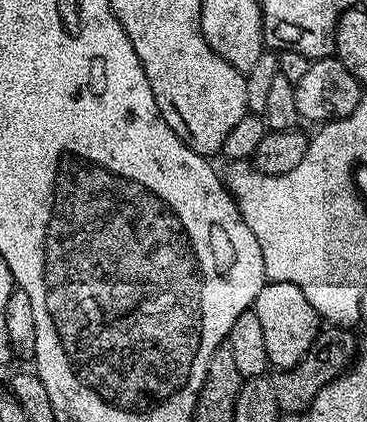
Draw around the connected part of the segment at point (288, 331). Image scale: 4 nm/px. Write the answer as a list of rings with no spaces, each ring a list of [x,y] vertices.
[[[276,280],[264,284],[261,294],[257,294],[253,310],[261,322],[263,336],[265,337],[265,354],[268,365],[272,369],[282,370],[297,366],[305,354],[319,337],[321,321],[317,310],[309,303],[309,298],[301,294],[293,282],[277,282]]]

